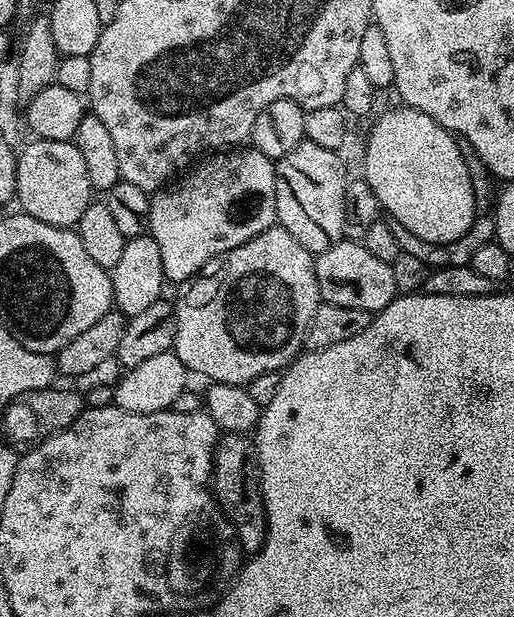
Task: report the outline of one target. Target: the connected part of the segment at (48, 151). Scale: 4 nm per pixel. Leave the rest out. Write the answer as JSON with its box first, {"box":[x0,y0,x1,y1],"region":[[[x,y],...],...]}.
{"box":[16,140,92,228],"region":[[[69,140],[29,141],[26,149],[17,153],[16,204],[27,216],[40,222],[48,222],[57,228],[77,225],[80,214],[92,202],[92,189],[88,182],[88,170],[84,167],[84,157]]]}

